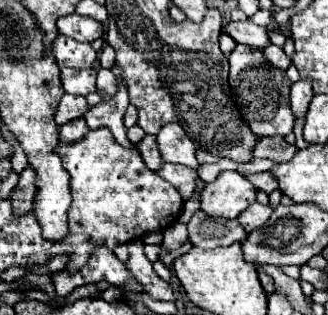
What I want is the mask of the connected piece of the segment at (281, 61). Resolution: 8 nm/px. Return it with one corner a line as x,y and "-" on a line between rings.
269,45
269,47
265,47
265,49
263,49
263,55
265,55
265,59
267,59
273,67
287,69
287,67
291,65
291,61
289,61
287,55
283,53
283,49
277,47
277,45

